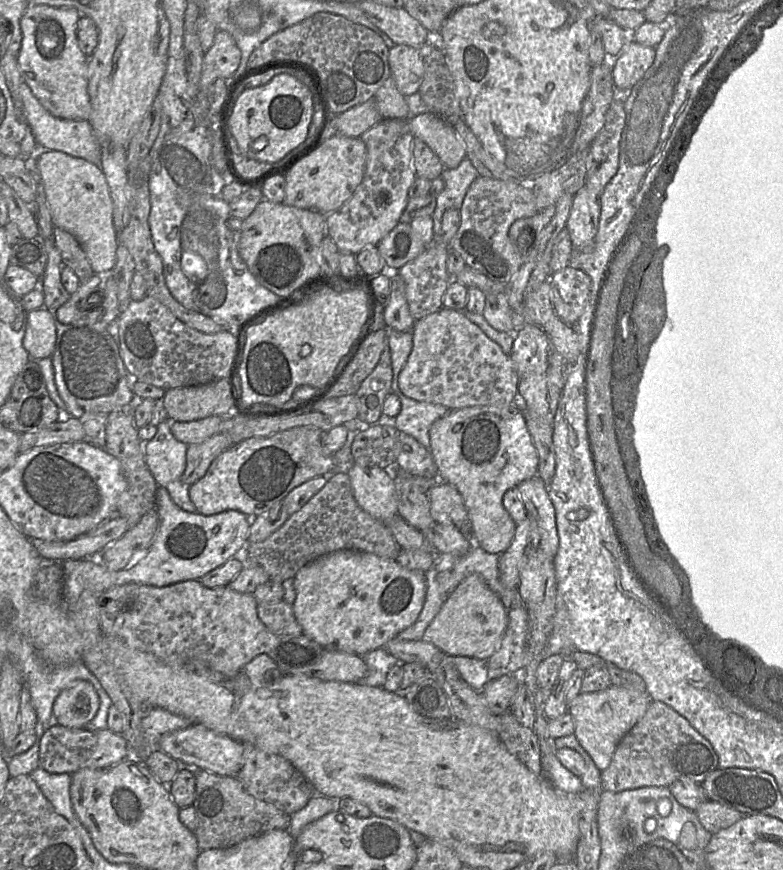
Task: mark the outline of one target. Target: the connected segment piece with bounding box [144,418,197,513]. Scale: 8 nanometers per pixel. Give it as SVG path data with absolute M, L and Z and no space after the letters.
M167 418L157 426L155 436L144 442L146 465L158 487L165 488L179 508L196 513L196 507L189 497L190 486L182 481L188 445L173 436L173 422L176 421Z

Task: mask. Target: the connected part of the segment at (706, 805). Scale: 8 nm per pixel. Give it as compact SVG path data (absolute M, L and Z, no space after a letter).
M715 801L703 802L695 810L695 814L704 829L712 835L729 828L743 817L735 809Z

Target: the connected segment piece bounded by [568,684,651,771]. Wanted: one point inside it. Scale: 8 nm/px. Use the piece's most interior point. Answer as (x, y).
(602, 718)

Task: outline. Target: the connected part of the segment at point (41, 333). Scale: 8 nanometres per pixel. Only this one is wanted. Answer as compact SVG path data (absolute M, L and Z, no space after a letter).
M42 307L27 313L23 345L29 359L51 357L56 339L56 326L47 308Z

